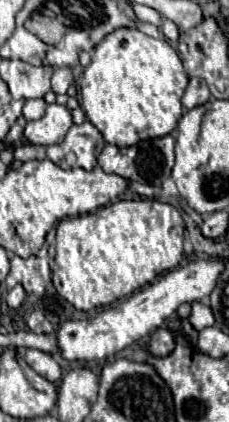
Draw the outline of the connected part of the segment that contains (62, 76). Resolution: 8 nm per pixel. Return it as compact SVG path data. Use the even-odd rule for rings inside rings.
M56 68L52 74L52 90L56 94L66 94L68 86L74 82L72 70L70 68Z

